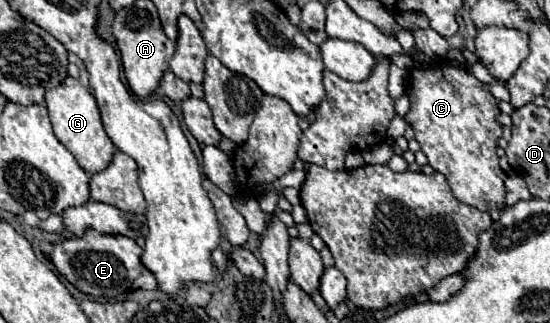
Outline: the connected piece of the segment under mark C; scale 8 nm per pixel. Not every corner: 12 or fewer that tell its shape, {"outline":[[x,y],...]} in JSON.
{"outline":[[463,66],[409,76],[405,120],[453,196],[505,206],[497,100]]}

